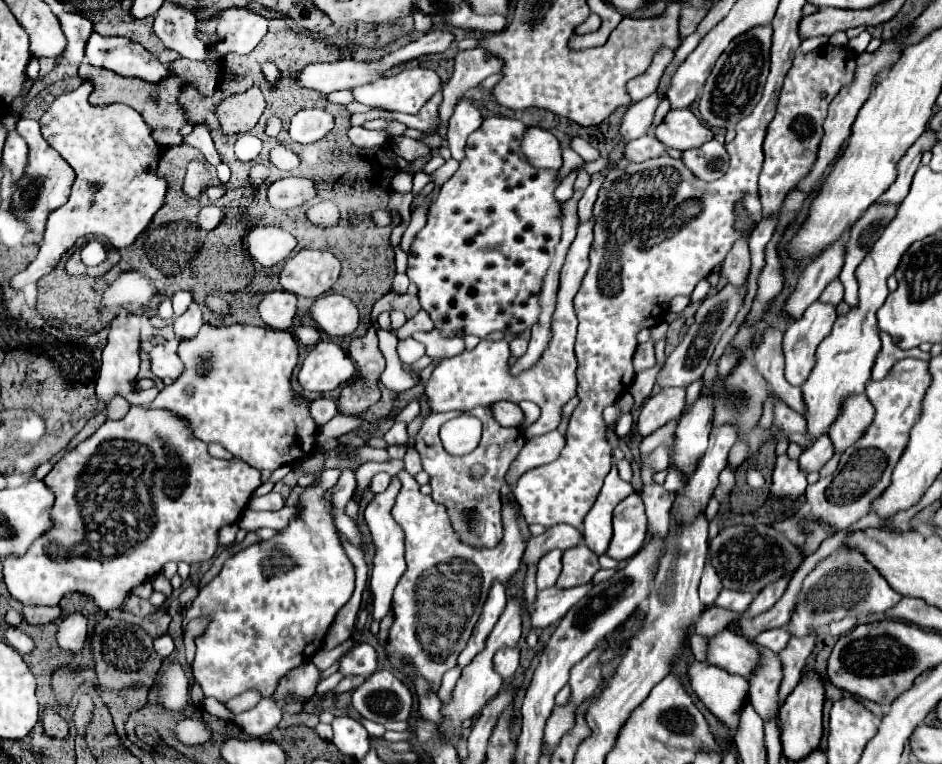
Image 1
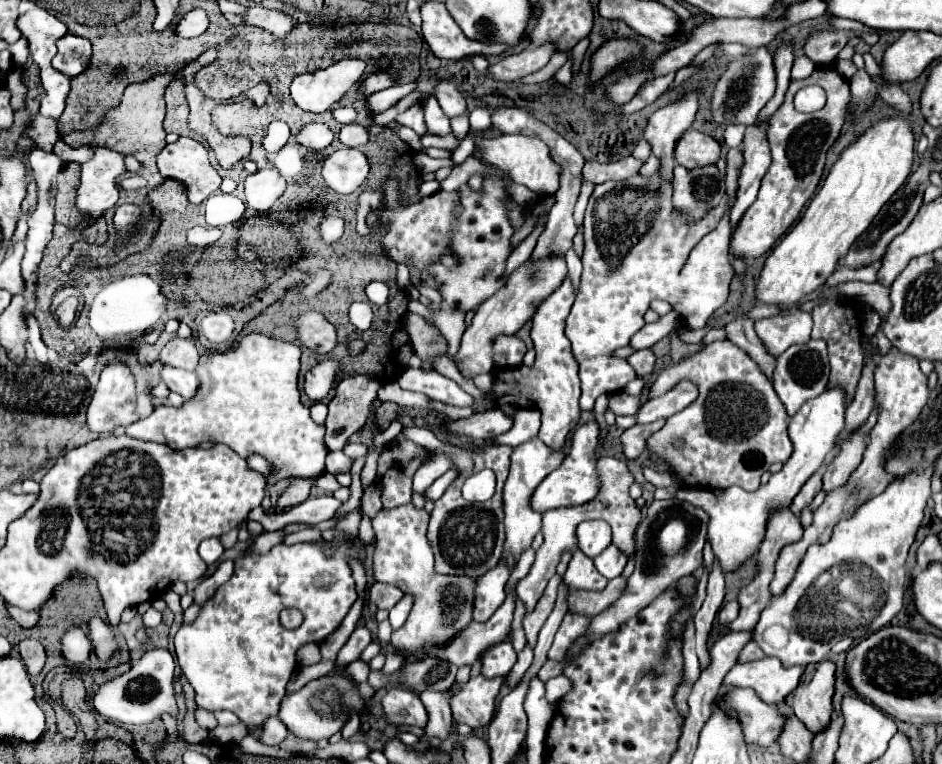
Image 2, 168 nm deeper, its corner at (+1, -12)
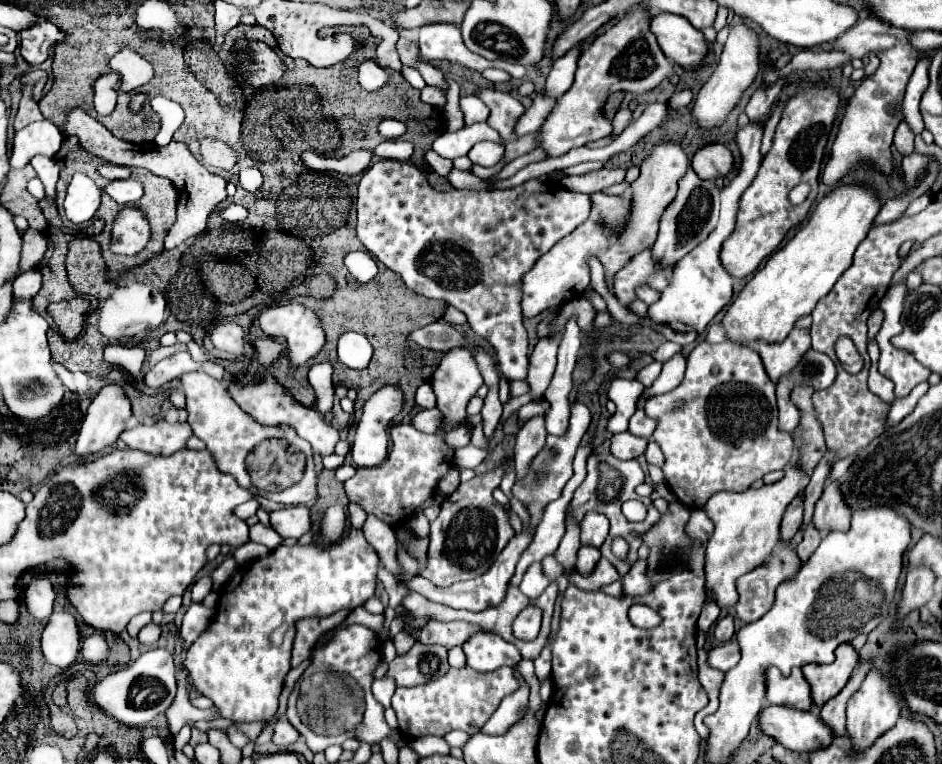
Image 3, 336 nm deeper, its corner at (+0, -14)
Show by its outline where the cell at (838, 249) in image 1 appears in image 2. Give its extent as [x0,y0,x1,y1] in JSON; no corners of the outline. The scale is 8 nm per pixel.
[756,310,812,356]

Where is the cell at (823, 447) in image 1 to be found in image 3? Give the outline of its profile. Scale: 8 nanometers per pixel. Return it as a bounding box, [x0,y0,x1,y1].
[779,498,803,542]

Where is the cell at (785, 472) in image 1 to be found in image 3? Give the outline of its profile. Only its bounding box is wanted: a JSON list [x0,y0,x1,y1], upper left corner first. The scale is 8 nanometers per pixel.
[735,542,801,624]

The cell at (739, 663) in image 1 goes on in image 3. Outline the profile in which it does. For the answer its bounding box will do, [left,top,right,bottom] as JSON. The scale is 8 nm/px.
[767,668,811,710]

